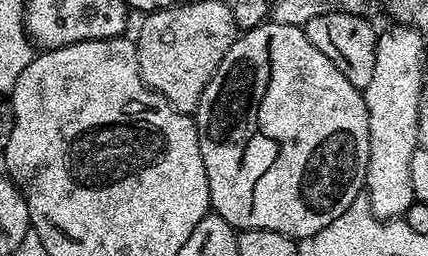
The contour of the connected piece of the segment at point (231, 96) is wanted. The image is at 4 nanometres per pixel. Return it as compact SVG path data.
M267 20L266 24L245 30L235 37L232 47L228 47L228 55L224 55L220 67L216 67L216 75L212 75L208 87L204 87L204 95L193 118L198 127L204 171L208 175L210 208L213 212L219 213L236 231L267 229L295 239L303 239L302 237L314 239L317 238L320 230L328 227L328 223L332 223L332 219L344 215L344 211L348 211L348 207L352 207L352 203L363 192L370 158L370 128L366 98L363 90L352 87L352 83L348 83L344 75L340 75L336 63L332 63L332 59L328 59L324 51L316 51L316 47L312 47L305 28L297 25L281 25Z

